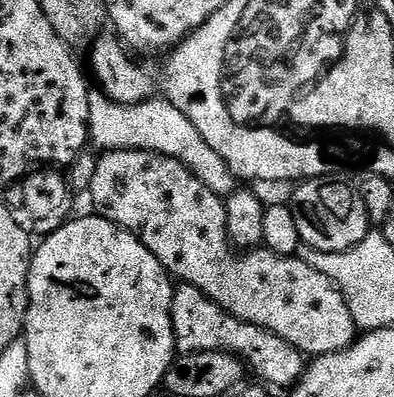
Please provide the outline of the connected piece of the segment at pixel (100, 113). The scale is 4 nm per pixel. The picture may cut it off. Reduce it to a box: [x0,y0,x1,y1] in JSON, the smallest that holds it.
[89,94,235,197]

